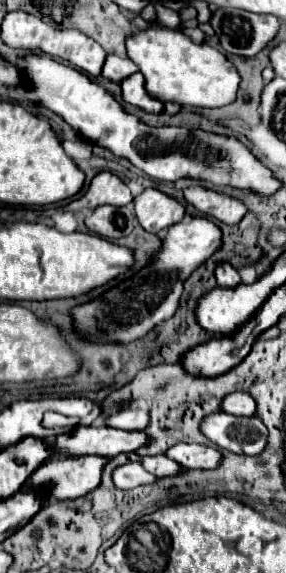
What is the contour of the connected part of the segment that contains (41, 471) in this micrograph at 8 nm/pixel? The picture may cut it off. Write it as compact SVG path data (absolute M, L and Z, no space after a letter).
M101 456L49 458L31 474L25 486L39 488L55 500L75 500L99 484L105 462L107 458Z

